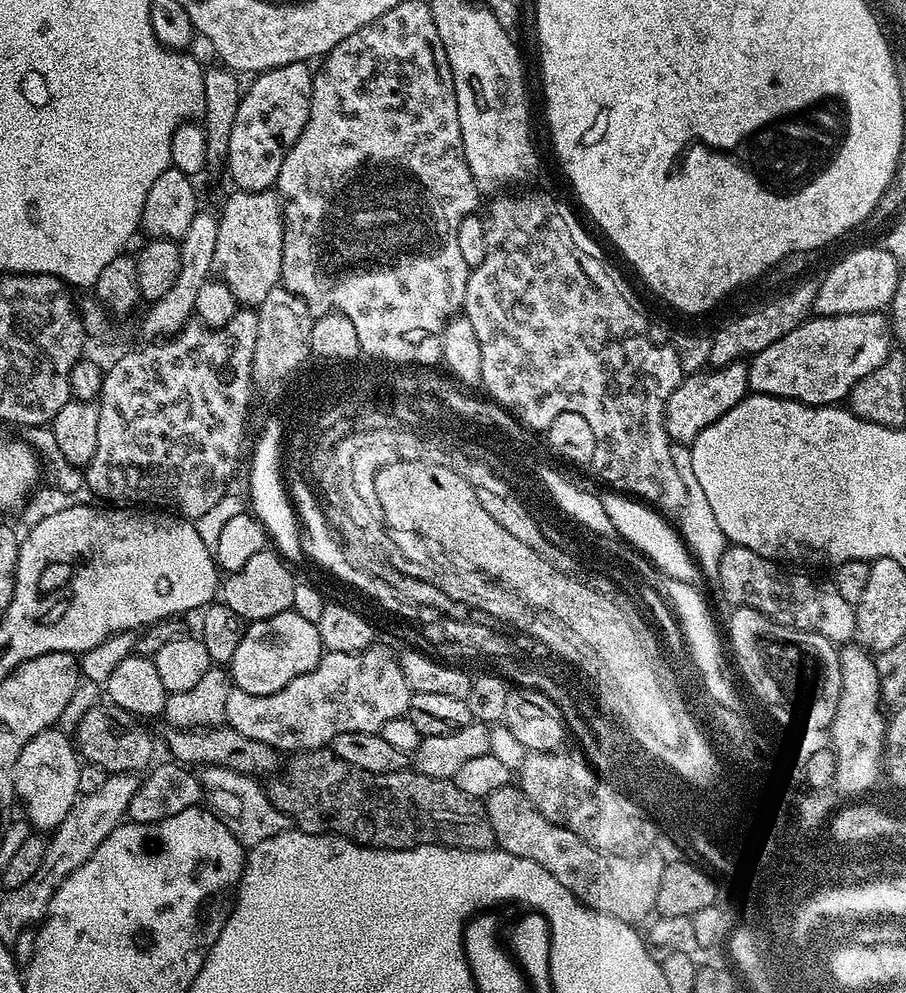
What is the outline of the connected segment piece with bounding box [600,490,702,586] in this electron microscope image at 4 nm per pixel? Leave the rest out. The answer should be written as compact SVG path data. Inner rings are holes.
M608 490L605 493L600 496L600 500L611 531L622 534L626 544L647 559L664 577L695 586L700 584L699 580L702 580L700 567L697 566L688 547L684 545L683 537L675 527L671 528L664 521L667 519L655 507L615 490Z

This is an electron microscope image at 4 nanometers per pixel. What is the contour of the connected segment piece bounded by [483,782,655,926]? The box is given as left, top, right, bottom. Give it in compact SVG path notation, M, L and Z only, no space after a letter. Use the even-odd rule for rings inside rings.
M509 782L502 790L494 790L483 801L488 812L490 826L494 826L494 838L499 851L509 852L518 858L530 858L530 862L538 862L542 870L554 874L570 894L574 894L587 908L598 910L607 916L618 918L633 926L640 926L644 919L653 915L647 903L654 901L652 894L641 894L634 885L634 870L630 861L622 854L599 852L591 848L578 834L550 822L526 798L526 794L515 783Z

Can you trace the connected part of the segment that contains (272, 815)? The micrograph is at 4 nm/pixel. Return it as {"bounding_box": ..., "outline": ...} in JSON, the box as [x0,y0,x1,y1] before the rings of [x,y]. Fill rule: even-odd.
{"bounding_box":[198,765,290,849],"outline":[[[203,765],[198,772],[200,791],[203,803],[208,811],[213,812],[219,820],[238,838],[245,849],[258,846],[258,842],[266,842],[266,838],[274,838],[274,834],[289,831],[290,821],[284,812],[270,802],[265,785],[259,779],[241,772],[230,770],[226,766]]]}

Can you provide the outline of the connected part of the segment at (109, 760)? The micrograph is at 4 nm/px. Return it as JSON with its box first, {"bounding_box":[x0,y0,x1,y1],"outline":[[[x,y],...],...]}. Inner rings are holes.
{"bounding_box":[74,703,153,774],"outline":[[[103,703],[86,709],[80,716],[76,736],[74,732],[74,743],[79,755],[87,763],[102,766],[109,774],[114,772],[143,773],[153,763],[151,734],[140,725],[143,723],[137,717],[122,710],[117,704]]]}

